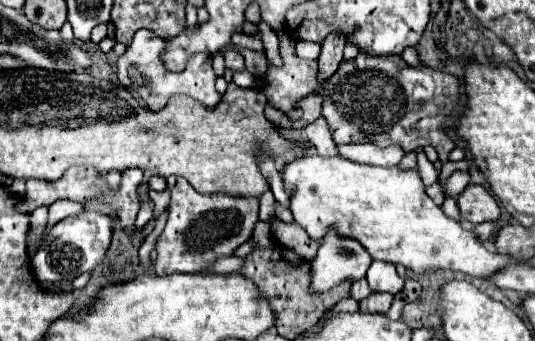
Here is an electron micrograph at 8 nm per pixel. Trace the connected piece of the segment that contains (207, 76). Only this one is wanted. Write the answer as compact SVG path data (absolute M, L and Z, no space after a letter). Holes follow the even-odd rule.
M138 30L132 44L128 46L128 52L124 56L120 56L118 60L118 80L122 86L130 86L130 88L136 88L140 92L140 96L146 100L148 108L150 110L160 110L174 94L184 94L184 96L190 96L198 102L202 102L206 108L214 108L222 96L216 92L215 80L216 75L212 70L212 62L210 62L210 54L196 54L188 60L188 68L180 74L174 74L174 72L168 72L164 66L162 66L162 52L164 52L164 46L166 46L166 40L158 38L154 32L150 30ZM130 68L136 68L142 76L142 86L138 88L134 84L134 80L128 76L128 70Z

